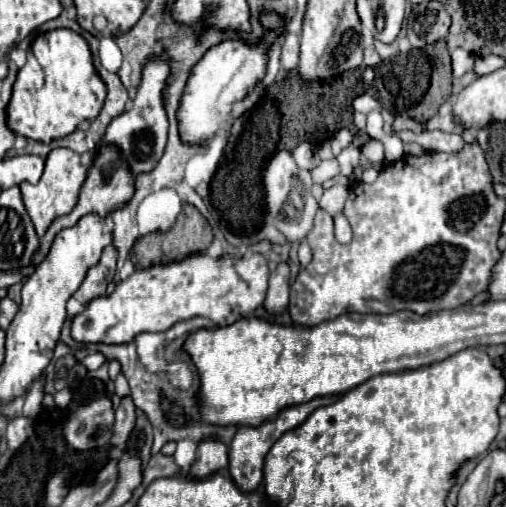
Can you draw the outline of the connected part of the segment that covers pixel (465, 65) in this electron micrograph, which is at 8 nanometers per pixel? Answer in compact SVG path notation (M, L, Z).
M455 48L451 52L451 62L453 62L453 76L455 78L461 78L465 72L469 72L473 68L473 56L463 48Z

